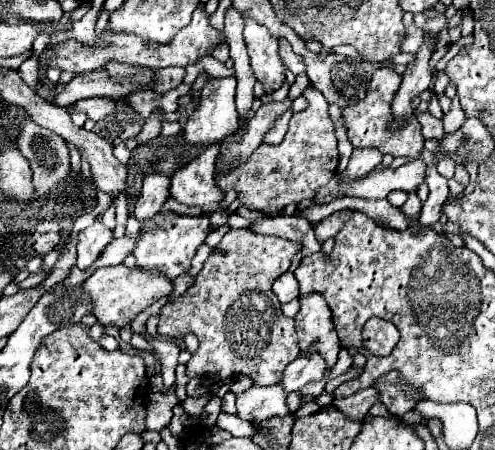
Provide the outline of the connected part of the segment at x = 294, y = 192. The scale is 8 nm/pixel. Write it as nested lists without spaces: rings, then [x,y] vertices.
[[[312,86],[306,88],[304,98],[310,102],[310,106],[304,112],[292,116],[290,130],[282,144],[262,144],[244,164],[240,164],[240,168],[234,168],[224,176],[216,176],[216,186],[222,190],[234,188],[238,192],[238,200],[246,204],[248,210],[278,216],[284,206],[312,198],[316,190],[328,184],[328,180],[336,174],[338,148],[334,126],[328,116],[328,102],[322,92]]]

